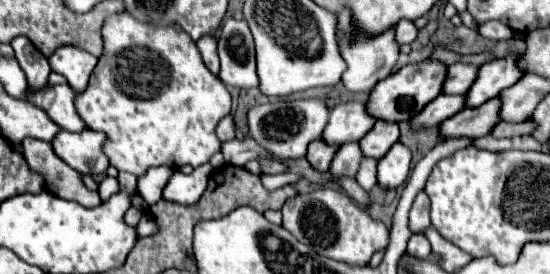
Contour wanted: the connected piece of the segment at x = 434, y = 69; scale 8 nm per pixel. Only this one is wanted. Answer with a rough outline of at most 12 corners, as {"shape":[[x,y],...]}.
{"shape":[[424,60],[374,86],[366,110],[406,122],[440,96],[446,68]]}

